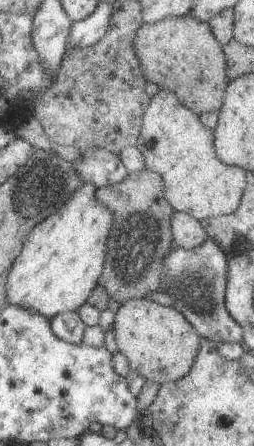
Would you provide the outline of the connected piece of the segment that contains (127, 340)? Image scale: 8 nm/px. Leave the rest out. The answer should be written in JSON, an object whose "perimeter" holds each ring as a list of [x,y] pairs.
{"perimeter":[[[148,298],[130,299],[123,303],[116,314],[113,333],[120,354],[129,360],[131,369],[159,385],[188,376],[196,365],[203,342],[200,332],[181,310],[161,306]]]}

